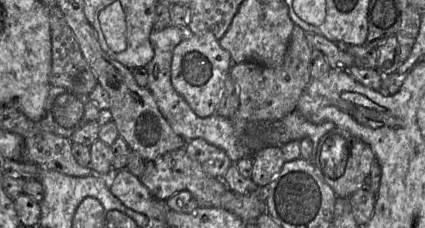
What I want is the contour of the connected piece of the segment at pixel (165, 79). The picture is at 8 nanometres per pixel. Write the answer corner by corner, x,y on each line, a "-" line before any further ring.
169,25
163,30
152,30
150,42
154,50
154,57
146,66
148,72
148,86
146,88
153,95
161,114
170,124
173,131
184,140
204,139
208,143
224,150
232,163
236,163
241,158
252,156
253,152
247,146
243,134
237,131
230,119
218,115
206,118
198,117
185,99
174,89
171,83
172,56
174,48
185,39
186,29

